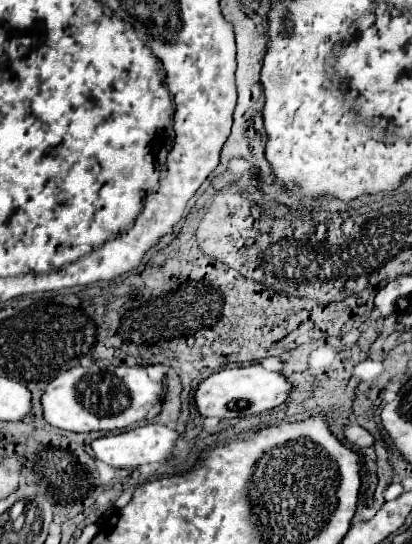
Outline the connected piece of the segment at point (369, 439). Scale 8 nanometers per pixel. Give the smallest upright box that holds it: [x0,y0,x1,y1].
[344,425,374,447]

